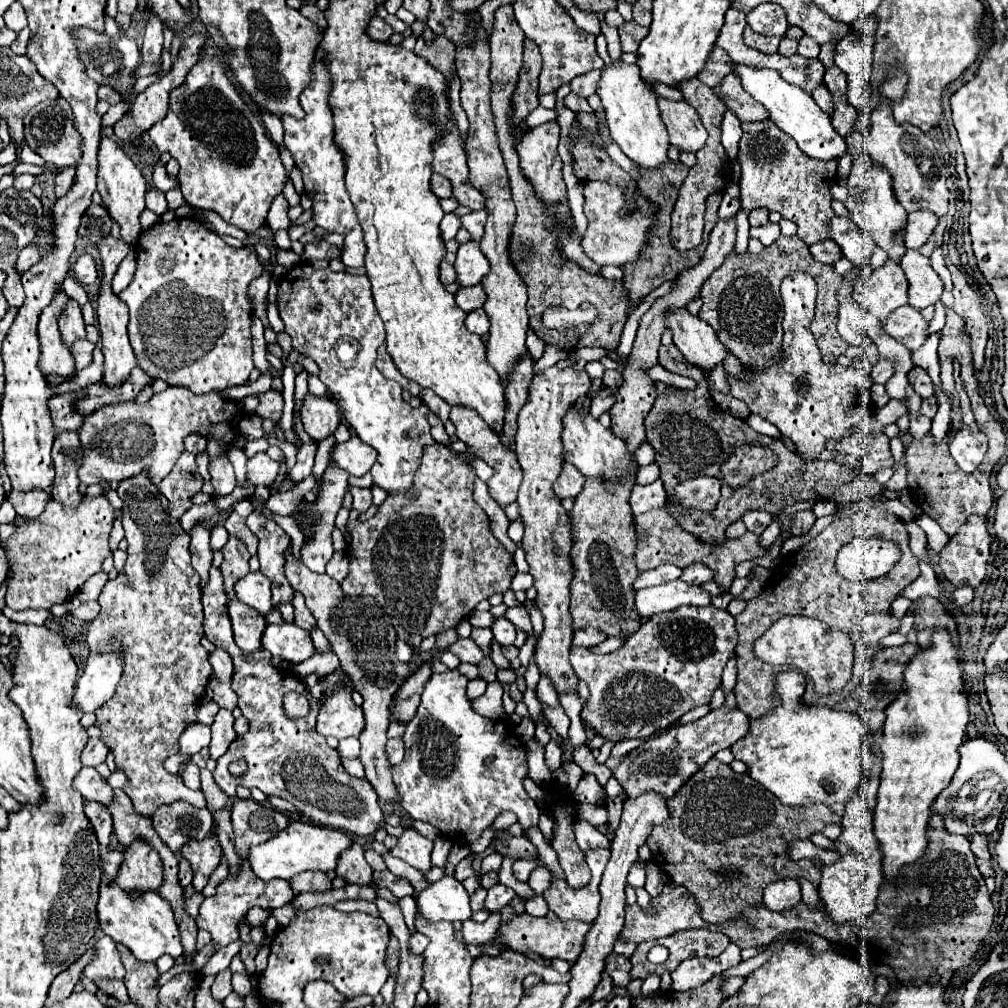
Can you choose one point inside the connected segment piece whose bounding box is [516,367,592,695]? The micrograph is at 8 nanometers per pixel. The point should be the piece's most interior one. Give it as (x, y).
(547, 542)

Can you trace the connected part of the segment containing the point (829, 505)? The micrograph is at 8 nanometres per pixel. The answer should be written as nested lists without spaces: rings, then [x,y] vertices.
[[[822,499],[822,501],[816,501],[816,503],[814,503],[814,507],[812,507],[812,513],[814,513],[816,517],[824,517],[824,515],[830,515],[830,513],[834,513],[834,509],[836,509],[836,503],[834,503],[834,501]]]

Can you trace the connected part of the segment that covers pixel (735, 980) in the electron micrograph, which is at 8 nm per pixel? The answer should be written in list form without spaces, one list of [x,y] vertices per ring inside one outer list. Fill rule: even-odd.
[[[729,977],[726,979],[725,984],[724,984],[724,994],[726,997],[731,997],[737,993],[739,988],[744,984],[745,982],[745,977]]]

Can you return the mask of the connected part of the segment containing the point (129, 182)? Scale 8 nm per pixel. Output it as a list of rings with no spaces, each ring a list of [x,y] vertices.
[[[102,135],[98,149],[98,193],[102,195],[102,201],[108,207],[110,217],[120,225],[122,239],[130,245],[136,245],[140,233],[140,213],[146,209],[146,181],[138,165],[122,151],[118,143],[114,143],[106,135]]]

